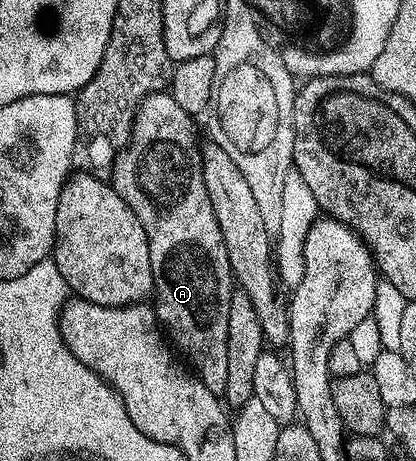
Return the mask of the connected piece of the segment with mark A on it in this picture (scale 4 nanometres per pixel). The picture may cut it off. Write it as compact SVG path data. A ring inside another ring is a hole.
M158 92L145 97L137 105L129 142L117 155L115 189L131 212L135 212L139 224L143 224L143 232L147 232L158 323L167 331L171 342L173 337L172 345L189 357L188 365L196 371L199 381L212 394L221 396L227 384L227 308L231 304L235 279L227 260L223 232L219 232L219 220L215 220L203 184L201 148L199 137L193 131L193 122L191 115L175 104L172 93Z

